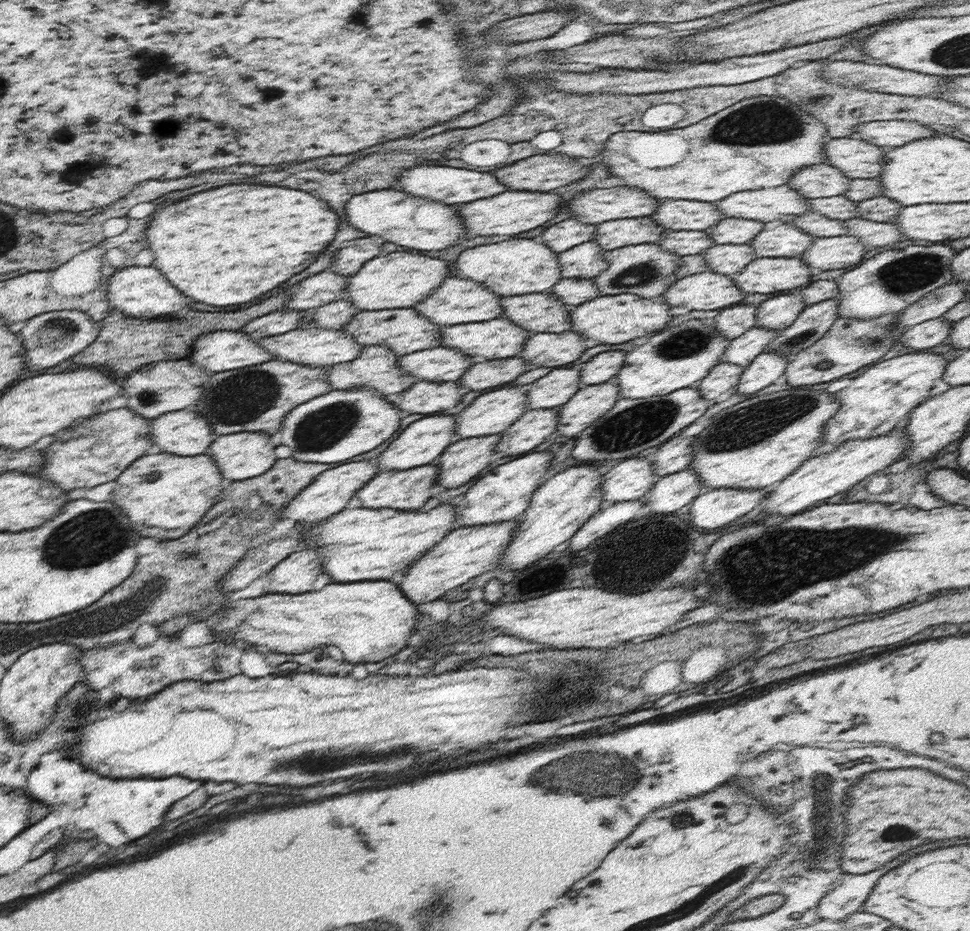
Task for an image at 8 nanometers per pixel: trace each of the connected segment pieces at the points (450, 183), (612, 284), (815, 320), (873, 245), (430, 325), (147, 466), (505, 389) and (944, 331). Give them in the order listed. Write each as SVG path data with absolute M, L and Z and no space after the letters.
M418 165L409 168L399 176L396 187L412 196L432 198L434 202L446 202L446 204L472 202L472 200L478 200L478 198L496 196L496 194L506 190L504 184L496 182L494 174L442 165Z
M658 242L630 245L604 253L607 267L594 278L600 295L630 293L642 298L662 297L666 289L676 281L675 272L679 265L677 254L664 250Z
M838 299L823 300L805 306L800 316L765 346L763 353L778 351L794 360L800 351L818 342L838 317Z
M858 216L845 220L846 235L855 236L868 253L884 251L888 246L904 240L896 222L874 222Z
M415 307L358 311L342 329L357 344L381 344L400 357L441 344L441 326L424 318Z
M169 452L142 455L115 478L111 501L121 508L140 536L176 540L206 516L221 494L220 469L208 452L176 456Z
M505 385L494 390L488 390L478 396L470 406L458 414L456 442L462 438L488 436L504 432L527 410L528 396L526 396L526 390L528 387L522 385Z
M944 315L932 320L925 320L900 332L898 342L908 345L915 351L923 351L948 341L953 322Z

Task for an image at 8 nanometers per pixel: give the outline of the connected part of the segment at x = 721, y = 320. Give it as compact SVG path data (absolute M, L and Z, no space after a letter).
M738 303L721 309L721 313L713 318L718 330L730 340L744 334L757 324L759 308L746 303Z

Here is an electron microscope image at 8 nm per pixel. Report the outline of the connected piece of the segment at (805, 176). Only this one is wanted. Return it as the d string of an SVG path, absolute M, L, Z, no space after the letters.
M826 160L798 169L791 179L789 184L808 199L845 194L850 186L850 178Z

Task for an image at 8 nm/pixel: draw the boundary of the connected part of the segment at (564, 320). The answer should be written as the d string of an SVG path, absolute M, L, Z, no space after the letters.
M553 291L503 297L501 308L504 316L521 326L529 335L566 332L573 328L569 311Z

